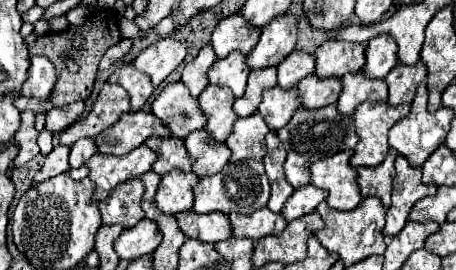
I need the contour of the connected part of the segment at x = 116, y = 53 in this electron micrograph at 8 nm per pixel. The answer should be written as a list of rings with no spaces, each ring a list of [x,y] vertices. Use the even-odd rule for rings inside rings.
[[[120,40],[120,42],[118,42],[118,44],[114,44],[112,48],[108,48],[108,50],[106,50],[106,54],[102,56],[100,70],[110,68],[116,60],[120,60],[120,58],[130,50],[130,46],[132,46],[132,40]]]

